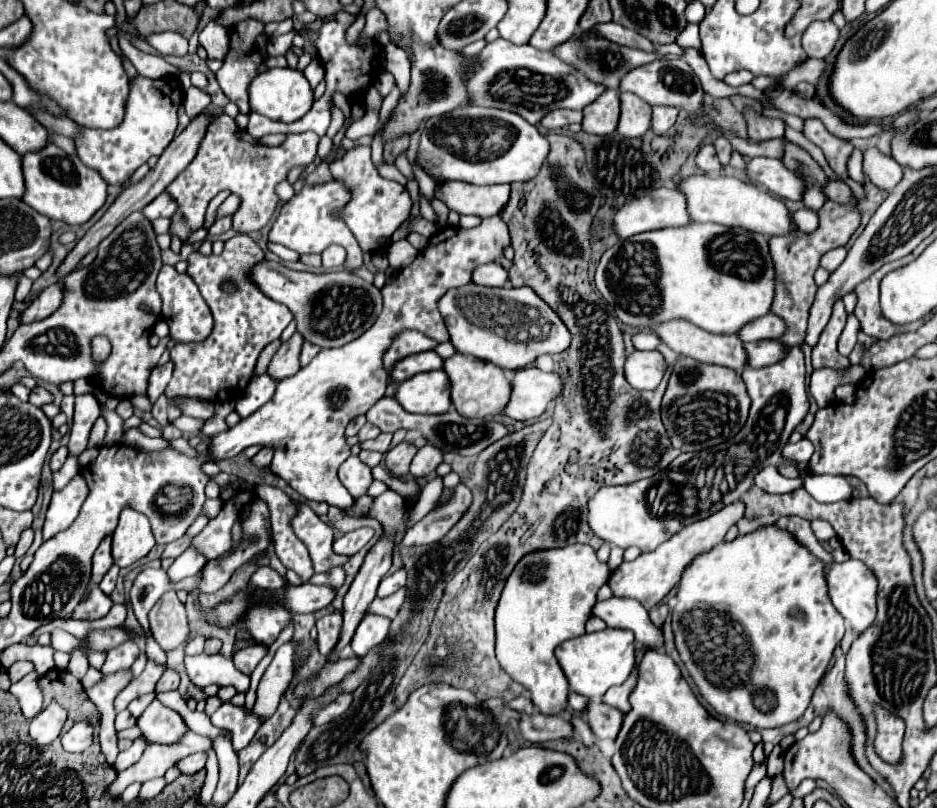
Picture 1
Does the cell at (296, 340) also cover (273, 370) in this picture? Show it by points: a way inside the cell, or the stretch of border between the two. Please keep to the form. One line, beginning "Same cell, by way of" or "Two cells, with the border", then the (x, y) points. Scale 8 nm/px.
Same cell, by way of (284, 365)

